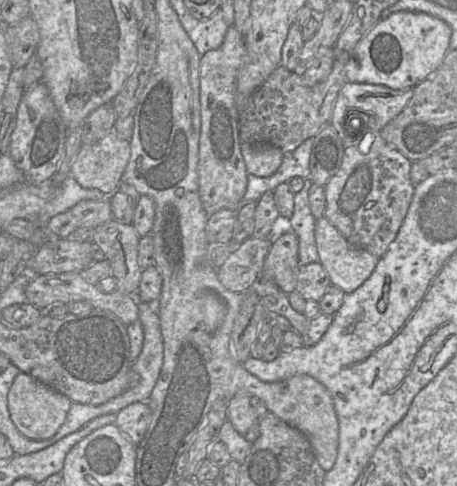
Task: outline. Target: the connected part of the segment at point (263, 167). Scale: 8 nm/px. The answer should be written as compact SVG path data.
M241 142L240 148L248 174L268 177L275 173L282 163L282 151L269 144L249 144Z

